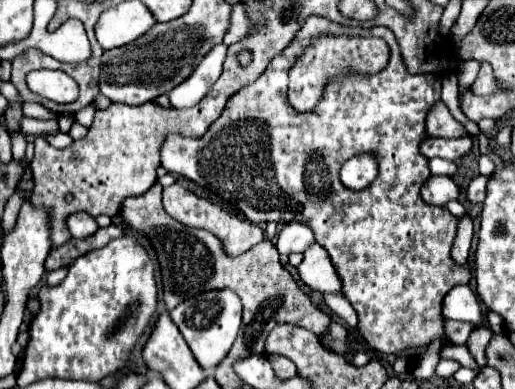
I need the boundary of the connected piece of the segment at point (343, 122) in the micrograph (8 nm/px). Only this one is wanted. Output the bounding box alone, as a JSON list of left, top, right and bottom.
[160,17,470,353]

